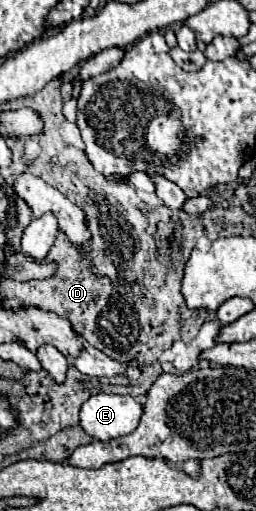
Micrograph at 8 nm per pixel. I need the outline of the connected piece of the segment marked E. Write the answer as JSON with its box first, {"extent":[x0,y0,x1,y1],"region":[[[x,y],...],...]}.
{"extent":[79,393,143,441],"region":[[[97,393],[81,405],[79,423],[89,437],[111,441],[131,433],[139,425],[139,413],[143,413],[143,405],[129,395]]]}

